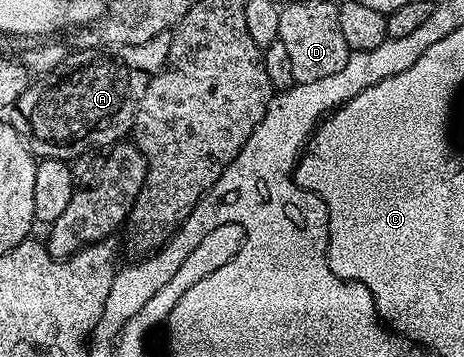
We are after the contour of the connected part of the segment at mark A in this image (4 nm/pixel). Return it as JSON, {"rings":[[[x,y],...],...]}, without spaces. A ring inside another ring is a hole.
{"rings":[[[164,33],[152,36],[148,44],[139,46],[111,50],[74,50],[53,73],[31,81],[25,92],[18,97],[16,111],[22,117],[26,144],[35,159],[73,160],[86,150],[103,148],[102,146],[110,148],[123,141],[131,133],[134,114],[138,111],[138,105],[151,78],[165,67],[166,57],[170,54],[170,40],[171,35]]]}

